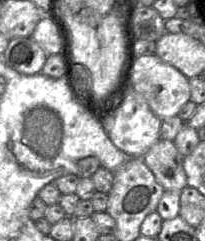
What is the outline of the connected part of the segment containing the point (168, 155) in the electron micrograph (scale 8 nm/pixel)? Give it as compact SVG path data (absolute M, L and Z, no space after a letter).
M161 138L144 154L142 160L165 191L181 192L187 186L183 158L173 141Z

